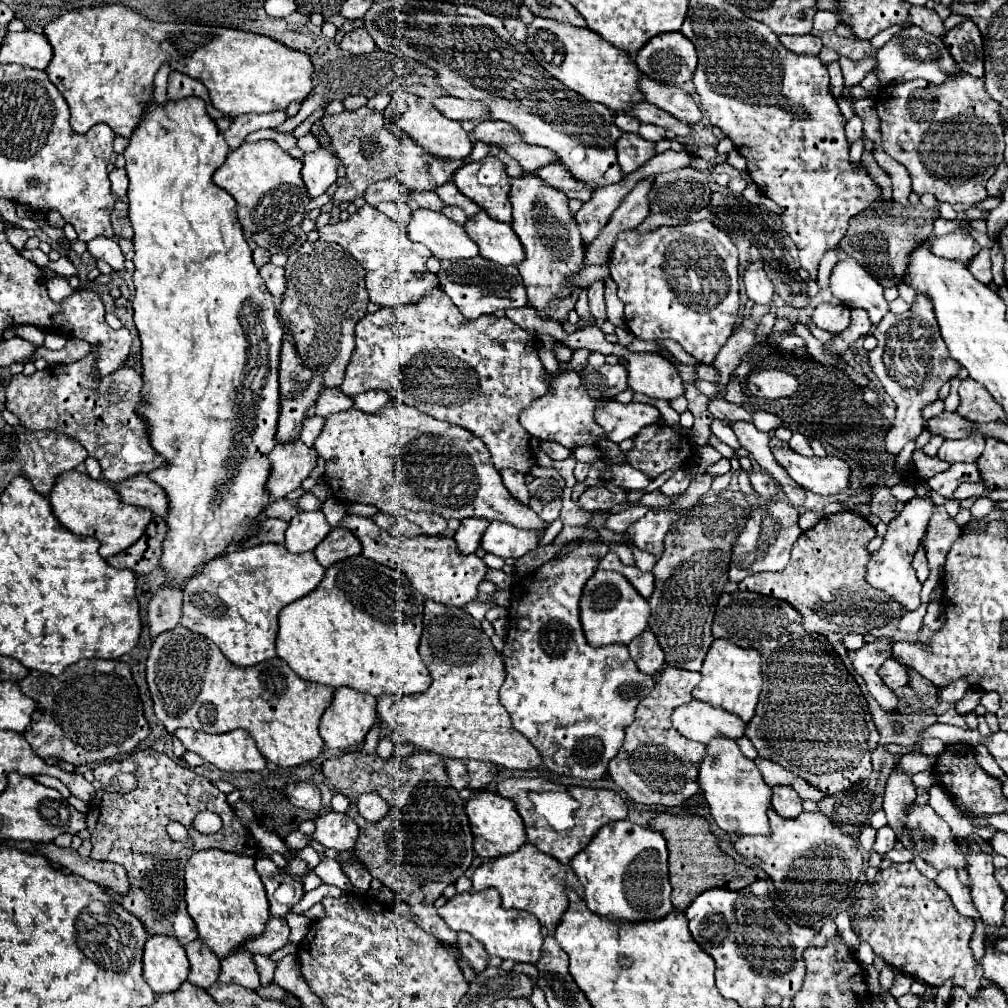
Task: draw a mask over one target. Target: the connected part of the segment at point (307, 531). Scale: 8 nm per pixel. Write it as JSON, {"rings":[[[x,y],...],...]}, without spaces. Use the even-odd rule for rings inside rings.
{"rings":[[[321,510],[297,512],[285,532],[285,546],[293,554],[303,554],[313,550],[329,532],[331,532],[331,526],[327,524],[325,514]]]}

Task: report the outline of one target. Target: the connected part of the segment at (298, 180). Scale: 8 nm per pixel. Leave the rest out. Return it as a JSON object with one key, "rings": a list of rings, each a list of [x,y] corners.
{"rings":[[[259,140],[255,144],[241,144],[237,150],[229,152],[225,164],[213,174],[213,184],[227,190],[235,202],[237,202],[237,216],[245,232],[269,232],[269,234],[279,234],[283,230],[289,230],[303,220],[305,206],[309,204],[307,190],[303,188],[303,178],[301,178],[301,160],[291,158],[285,150],[281,150],[273,140]]]}

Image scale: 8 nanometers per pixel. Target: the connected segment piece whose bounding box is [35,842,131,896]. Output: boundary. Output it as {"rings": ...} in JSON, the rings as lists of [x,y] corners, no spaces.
{"rings":[[[53,842],[51,844],[41,844],[35,852],[43,854],[51,862],[57,862],[65,868],[69,868],[73,874],[95,882],[119,896],[125,896],[131,888],[131,882],[127,878],[127,872],[123,866],[113,864],[113,862],[97,862],[93,858],[81,858],[77,850],[73,848],[59,848]]]}

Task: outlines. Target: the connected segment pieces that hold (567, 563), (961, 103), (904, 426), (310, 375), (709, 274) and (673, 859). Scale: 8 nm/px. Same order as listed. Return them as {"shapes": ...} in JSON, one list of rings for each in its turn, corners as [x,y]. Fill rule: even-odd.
{"shapes":[[[[585,542],[573,548],[573,552],[561,560],[549,560],[531,576],[523,578],[513,588],[513,600],[509,608],[509,632],[501,658],[505,664],[505,682],[501,686],[501,704],[511,716],[513,726],[539,750],[543,764],[563,776],[575,776],[585,780],[599,780],[609,762],[617,756],[625,728],[633,722],[637,704],[651,692],[655,678],[639,676],[635,662],[623,644],[611,644],[607,648],[591,648],[583,640],[579,624],[579,596],[585,580],[597,570],[599,558],[609,550],[601,542]]],[[[951,76],[943,84],[937,84],[935,90],[929,90],[923,80],[907,82],[911,90],[901,88],[885,88],[879,90],[877,96],[877,112],[881,120],[881,142],[883,150],[897,162],[901,162],[911,176],[911,190],[917,196],[933,194],[939,202],[961,204],[971,208],[987,198],[985,184],[997,172],[999,164],[1003,162],[1003,122],[999,118],[999,102],[995,102],[987,90],[983,80],[973,80],[971,76]]],[[[917,294],[915,302],[911,304],[911,308],[905,312],[905,314],[887,314],[875,328],[873,328],[873,336],[879,340],[877,342],[877,348],[873,348],[871,352],[867,352],[867,362],[869,362],[869,368],[873,370],[873,374],[881,380],[885,392],[893,398],[893,402],[897,404],[897,416],[895,416],[895,422],[891,426],[891,430],[887,432],[887,438],[885,438],[885,444],[887,444],[887,452],[891,454],[899,454],[901,448],[909,442],[909,440],[915,440],[919,434],[921,434],[921,428],[923,428],[923,408],[931,402],[937,400],[937,392],[939,388],[949,382],[951,378],[959,376],[959,370],[961,370],[961,364],[957,364],[955,360],[951,360],[949,352],[947,352],[947,346],[943,344],[943,338],[939,334],[939,324],[937,324],[937,318],[935,318],[935,312],[933,312],[933,304],[927,296],[923,294]]],[[[291,334],[283,338],[283,348],[281,348],[281,366],[279,366],[279,384],[281,384],[281,416],[279,416],[279,426],[277,426],[277,442],[291,442],[299,438],[301,432],[301,422],[305,418],[305,412],[315,406],[315,400],[319,392],[323,390],[321,384],[321,372],[319,370],[309,370],[303,366],[299,356],[293,350],[293,340]]],[[[689,222],[685,226],[677,226],[677,228],[657,228],[653,232],[647,234],[639,234],[635,230],[629,232],[621,232],[613,250],[611,250],[611,260],[609,260],[609,270],[611,270],[611,278],[617,282],[619,286],[619,298],[625,304],[625,324],[627,328],[641,340],[675,340],[689,356],[693,356],[697,362],[705,362],[711,364],[717,356],[717,352],[721,350],[721,346],[729,340],[729,336],[735,330],[735,324],[739,322],[739,276],[737,276],[737,248],[731,242],[731,238],[719,230],[717,226],[713,226],[711,222]]],[[[667,812],[657,814],[651,822],[649,828],[659,832],[665,840],[667,840],[667,848],[669,848],[669,876],[675,878],[687,878],[687,884],[671,884],[673,886],[673,894],[671,894],[671,902],[675,906],[675,910],[683,912],[693,900],[695,896],[711,890],[711,888],[727,888],[727,890],[741,890],[745,886],[749,886],[751,882],[757,880],[755,870],[747,868],[743,864],[735,864],[729,856],[725,856],[721,852],[721,848],[717,846],[715,836],[709,830],[709,822],[705,818],[699,816],[673,816]]]]}

